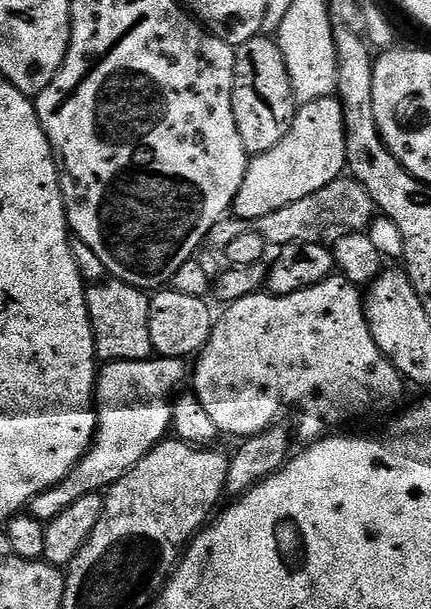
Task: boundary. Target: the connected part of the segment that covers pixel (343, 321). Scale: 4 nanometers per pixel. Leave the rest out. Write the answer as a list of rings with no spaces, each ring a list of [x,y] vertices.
[[[330,276],[319,284],[315,284],[306,290],[291,292],[287,296],[270,294],[268,292],[258,292],[251,296],[243,296],[243,300],[235,300],[224,307],[225,310],[214,321],[213,331],[207,340],[207,344],[202,348],[201,353],[196,355],[197,371],[192,371],[192,389],[195,391],[199,404],[203,404],[203,412],[211,416],[211,424],[222,435],[234,434],[237,440],[254,438],[257,434],[262,434],[270,426],[278,421],[277,418],[288,406],[298,406],[301,410],[306,410],[306,414],[301,414],[297,418],[297,434],[302,438],[302,443],[308,444],[316,442],[319,438],[324,438],[330,432],[336,431],[340,422],[353,422],[356,418],[361,418],[364,414],[369,414],[372,410],[377,410],[380,406],[393,406],[401,398],[401,385],[403,379],[399,371],[389,363],[384,352],[377,347],[375,340],[371,336],[369,322],[365,318],[365,304],[363,294],[354,283],[349,282],[343,276]]]

